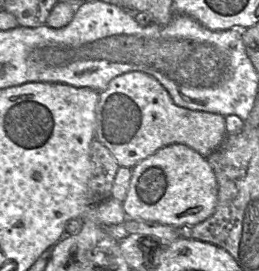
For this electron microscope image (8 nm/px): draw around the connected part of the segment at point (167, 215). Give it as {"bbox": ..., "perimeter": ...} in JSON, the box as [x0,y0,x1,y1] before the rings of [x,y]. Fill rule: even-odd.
{"bbox":[91,144,218,228],"perimeter":[[[183,144],[163,147],[131,170],[130,185],[123,202],[109,197],[91,207],[91,219],[104,228],[121,224],[126,218],[157,222],[179,228],[184,225],[196,225],[214,213],[218,193],[216,176],[208,160],[190,147]]]}

